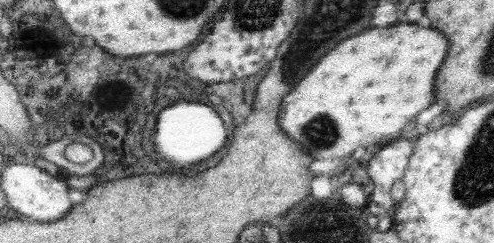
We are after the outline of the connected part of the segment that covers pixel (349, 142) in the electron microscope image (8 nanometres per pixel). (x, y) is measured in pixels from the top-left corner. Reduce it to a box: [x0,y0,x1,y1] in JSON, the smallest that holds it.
[279,21,449,160]

